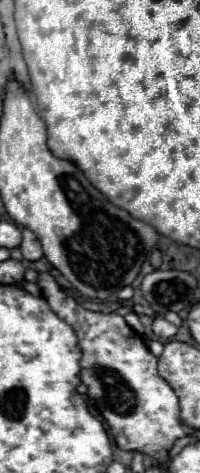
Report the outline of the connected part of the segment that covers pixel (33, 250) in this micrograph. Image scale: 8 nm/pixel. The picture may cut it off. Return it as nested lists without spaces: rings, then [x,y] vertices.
[[[23,229],[23,241],[21,241],[21,253],[27,261],[37,261],[43,257],[43,251],[41,251],[41,243],[37,241],[37,237],[29,231],[29,229]]]

